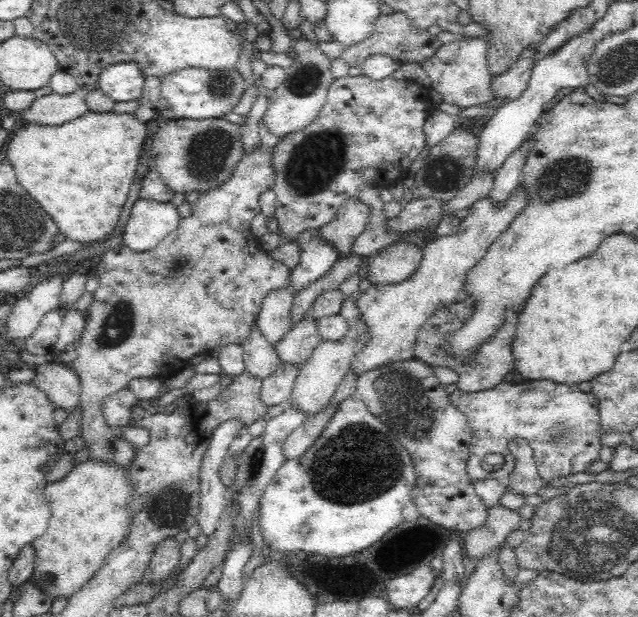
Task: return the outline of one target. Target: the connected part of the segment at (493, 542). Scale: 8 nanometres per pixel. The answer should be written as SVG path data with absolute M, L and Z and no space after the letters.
M501 504L488 508L485 524L467 531L462 538L465 556L471 560L477 559L504 545L506 537L519 528L522 519L517 510Z

